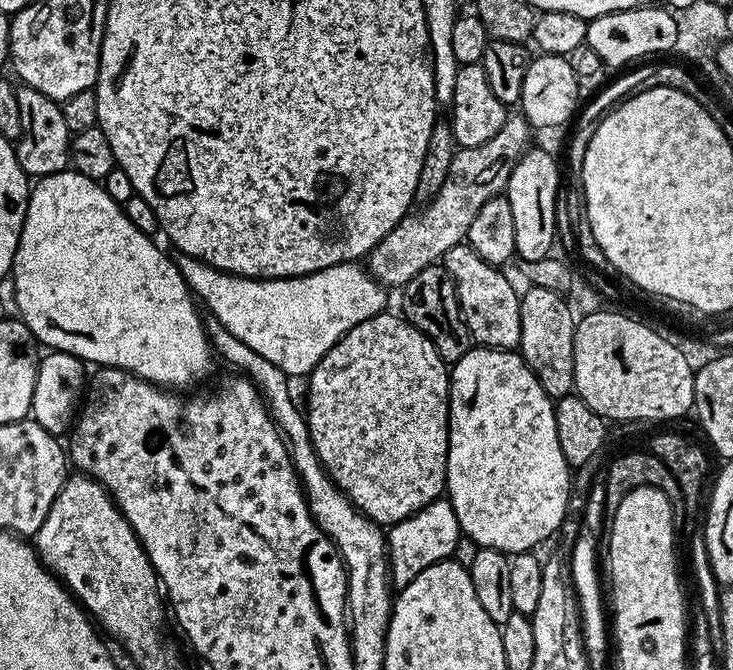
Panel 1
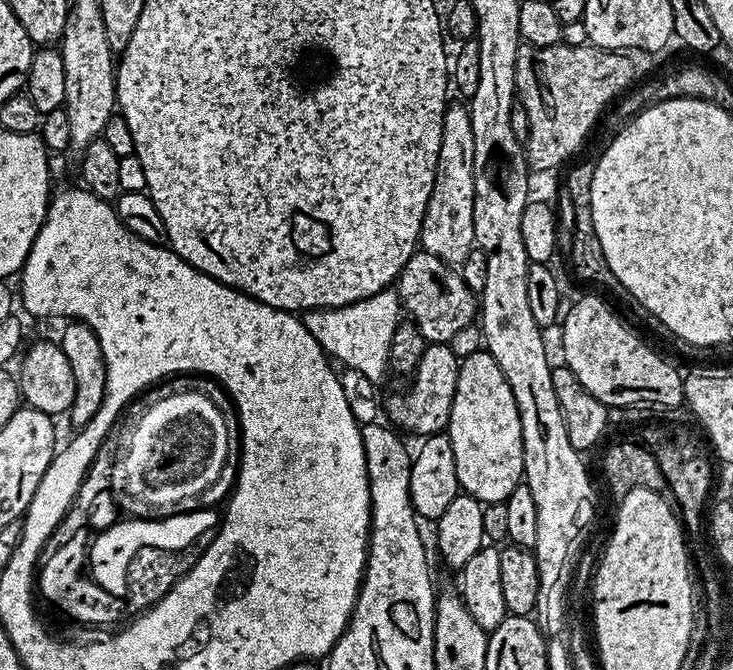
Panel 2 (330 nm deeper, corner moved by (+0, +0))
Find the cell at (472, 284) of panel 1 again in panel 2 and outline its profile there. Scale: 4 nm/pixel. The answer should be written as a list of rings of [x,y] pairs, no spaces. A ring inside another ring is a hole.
[[[417,250],[406,262],[394,285],[400,296],[403,311],[407,313],[428,344],[448,344],[467,324],[473,323],[478,316],[477,293],[466,286],[459,271],[453,265],[434,258],[434,254]]]

